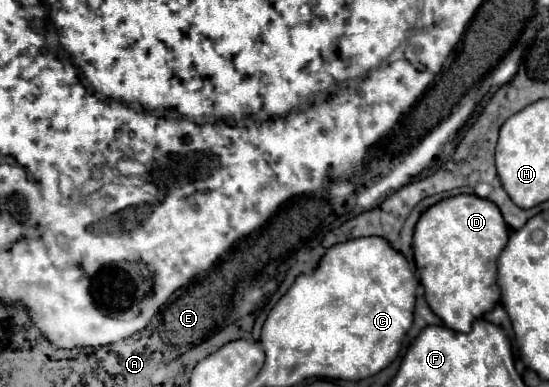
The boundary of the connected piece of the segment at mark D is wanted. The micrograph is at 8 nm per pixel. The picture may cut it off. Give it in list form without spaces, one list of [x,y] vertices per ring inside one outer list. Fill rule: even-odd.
[[[456,195],[432,205],[416,223],[414,231],[414,259],[420,283],[426,289],[426,301],[430,309],[452,331],[470,331],[472,321],[480,319],[486,311],[500,303],[500,289],[496,285],[496,261],[508,241],[508,225],[502,219],[500,209],[476,195]]]

